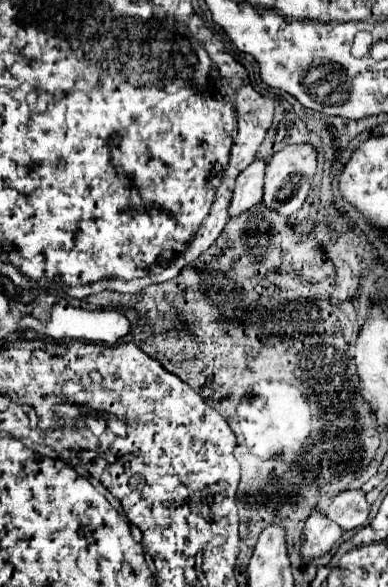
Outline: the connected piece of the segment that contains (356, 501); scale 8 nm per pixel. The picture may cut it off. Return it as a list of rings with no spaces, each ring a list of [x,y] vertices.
[[[348,489],[338,493],[326,509],[326,515],[336,521],[344,531],[354,527],[362,527],[368,519],[368,503],[366,493],[362,489]]]

